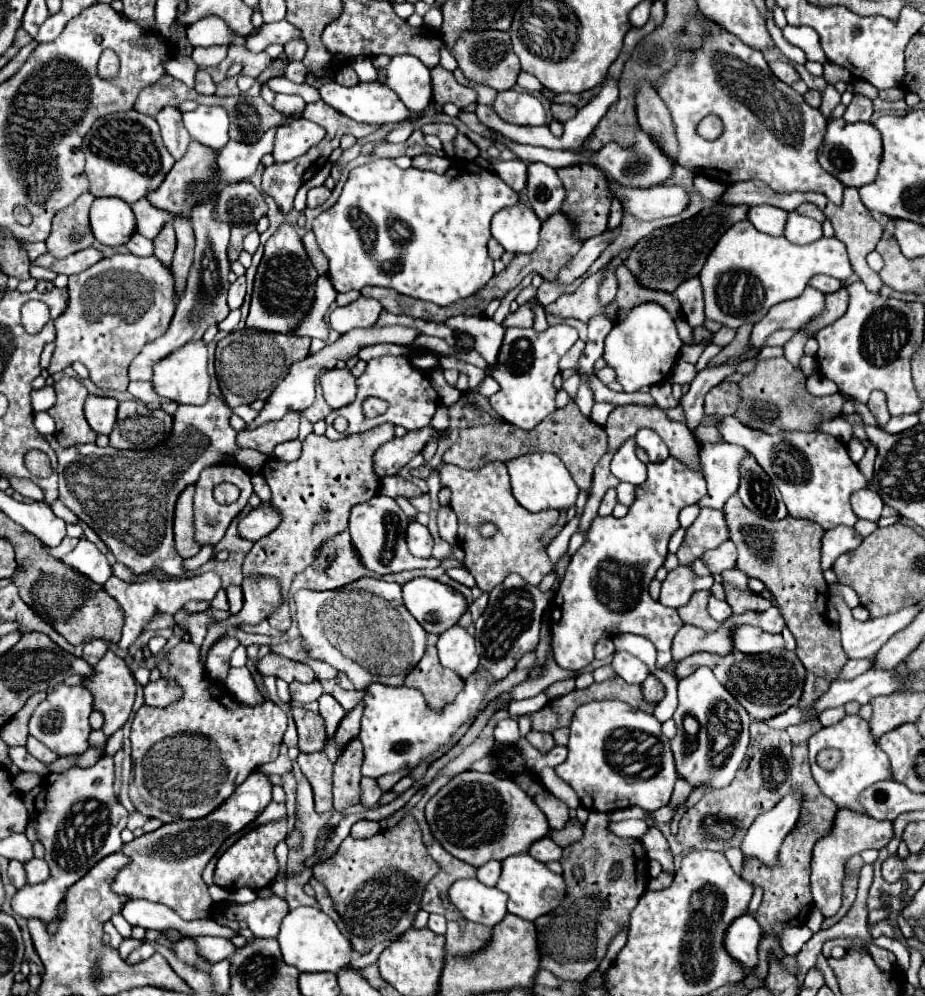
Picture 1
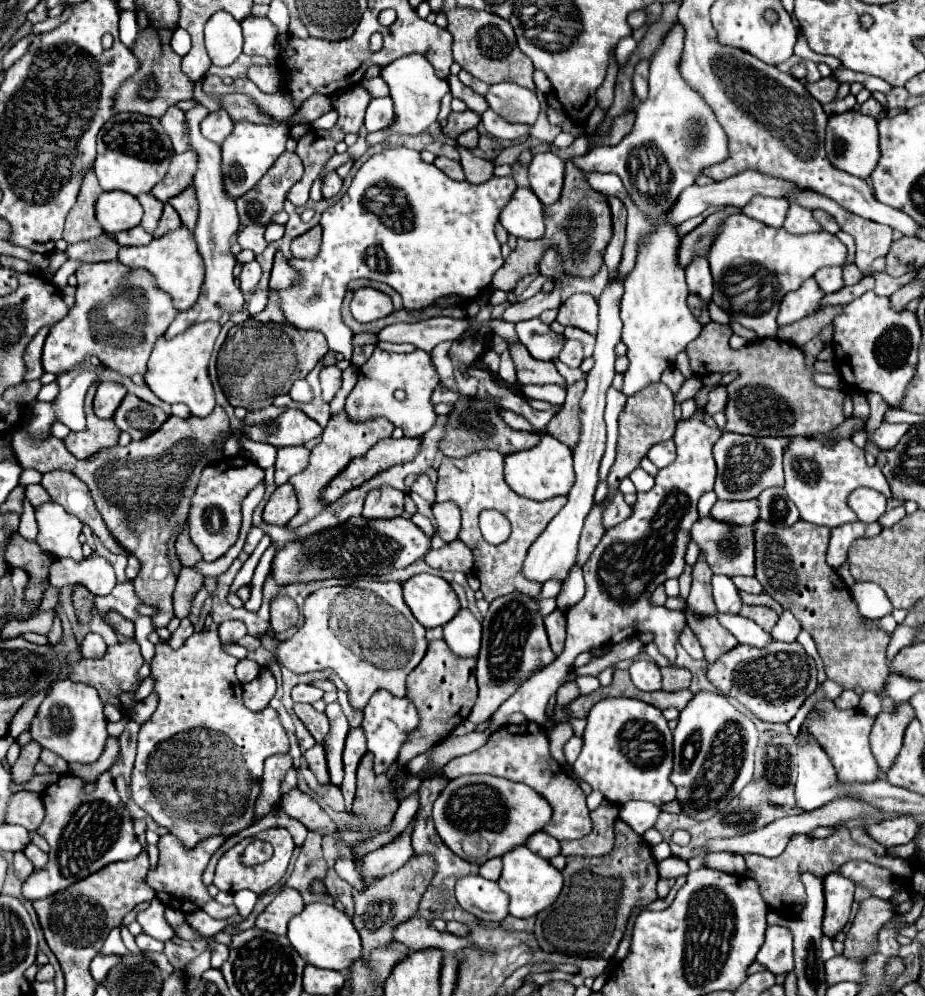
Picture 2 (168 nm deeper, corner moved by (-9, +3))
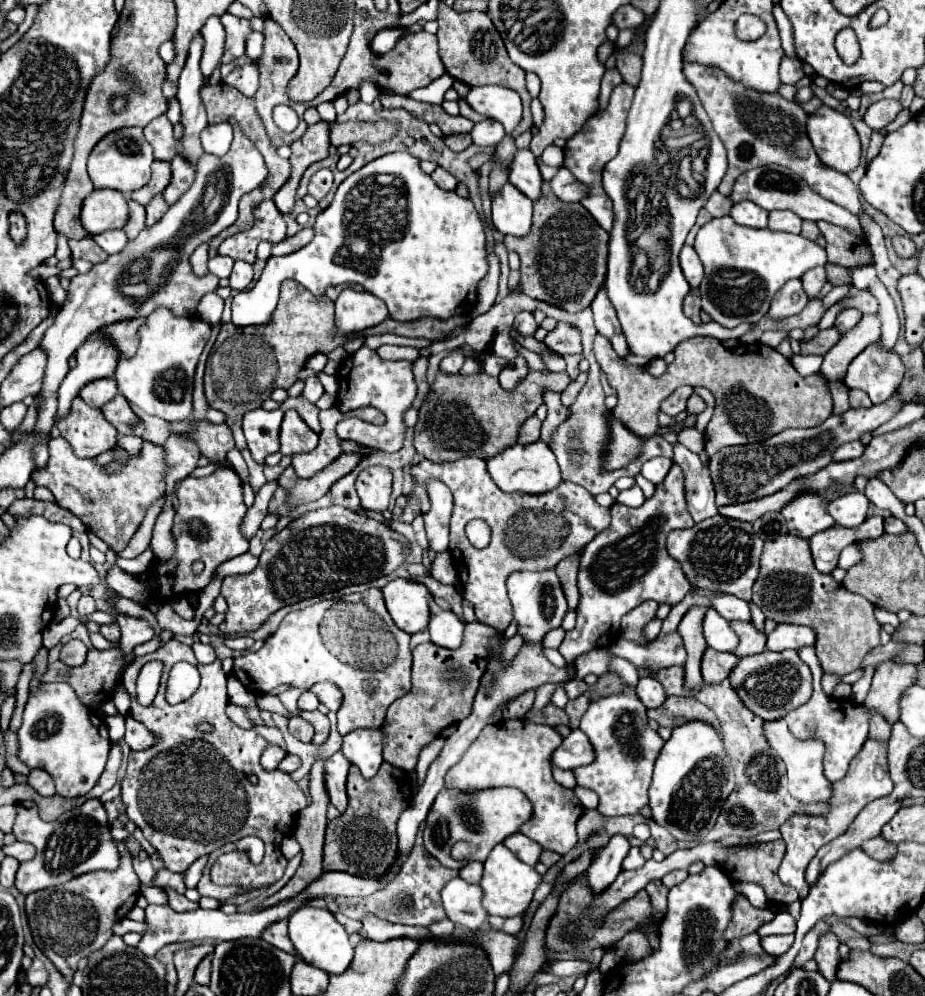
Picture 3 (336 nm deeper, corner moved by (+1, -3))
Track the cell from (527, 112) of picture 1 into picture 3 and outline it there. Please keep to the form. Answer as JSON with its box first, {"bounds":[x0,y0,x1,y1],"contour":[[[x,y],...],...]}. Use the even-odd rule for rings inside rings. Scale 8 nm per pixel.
{"bounds":[464,86,522,134],"contour":[[[476,86],[476,88],[470,88],[470,92],[464,100],[478,114],[486,114],[488,118],[500,122],[504,126],[506,134],[512,134],[512,130],[518,126],[518,122],[522,118],[520,96],[510,88]]]}

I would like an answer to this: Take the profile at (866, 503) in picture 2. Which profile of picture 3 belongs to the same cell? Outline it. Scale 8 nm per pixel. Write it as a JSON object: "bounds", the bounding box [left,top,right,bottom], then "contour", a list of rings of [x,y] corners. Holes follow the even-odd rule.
{"bounds":[826,492,868,528],"contour":[[[858,492],[844,494],[844,496],[838,496],[836,500],[832,500],[828,504],[826,512],[834,518],[834,522],[838,526],[856,528],[868,518],[868,514],[866,514],[868,512],[868,500],[864,498],[864,494],[858,494]]]}

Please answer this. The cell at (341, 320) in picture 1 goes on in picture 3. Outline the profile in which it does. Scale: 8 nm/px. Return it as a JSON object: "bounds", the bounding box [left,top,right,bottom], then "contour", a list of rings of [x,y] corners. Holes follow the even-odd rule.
{"bounds":[336,288,388,334],"contour":[[[344,288],[336,298],[336,334],[352,334],[372,328],[388,318],[386,304],[370,292]]]}

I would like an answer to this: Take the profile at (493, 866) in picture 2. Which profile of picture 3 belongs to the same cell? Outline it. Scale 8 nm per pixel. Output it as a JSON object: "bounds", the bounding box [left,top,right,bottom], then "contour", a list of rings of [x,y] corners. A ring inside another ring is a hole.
{"bounds":[460,862,482,884],"contour":[[[468,862],[466,866],[460,868],[460,878],[470,882],[470,884],[478,884],[482,878],[482,862]]]}

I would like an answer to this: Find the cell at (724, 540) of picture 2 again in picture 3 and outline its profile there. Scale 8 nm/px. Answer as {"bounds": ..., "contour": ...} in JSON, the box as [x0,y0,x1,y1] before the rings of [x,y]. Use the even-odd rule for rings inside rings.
{"bounds":[668,516,764,600],"contour":[[[712,516],[686,530],[674,530],[668,534],[668,554],[682,566],[682,572],[692,586],[734,594],[742,600],[752,600],[752,586],[760,574],[760,552],[764,542],[752,530],[750,522]]]}

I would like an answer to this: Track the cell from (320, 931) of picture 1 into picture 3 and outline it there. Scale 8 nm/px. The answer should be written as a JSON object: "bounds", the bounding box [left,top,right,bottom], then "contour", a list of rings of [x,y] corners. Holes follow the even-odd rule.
{"bounds":[288,906,354,974],"contour":[[[302,906],[298,908],[290,918],[288,918],[288,934],[298,950],[300,958],[316,968],[322,968],[328,974],[342,974],[354,956],[354,948],[348,940],[348,932],[344,926],[334,918],[334,914],[326,908],[312,908],[312,906]]]}

